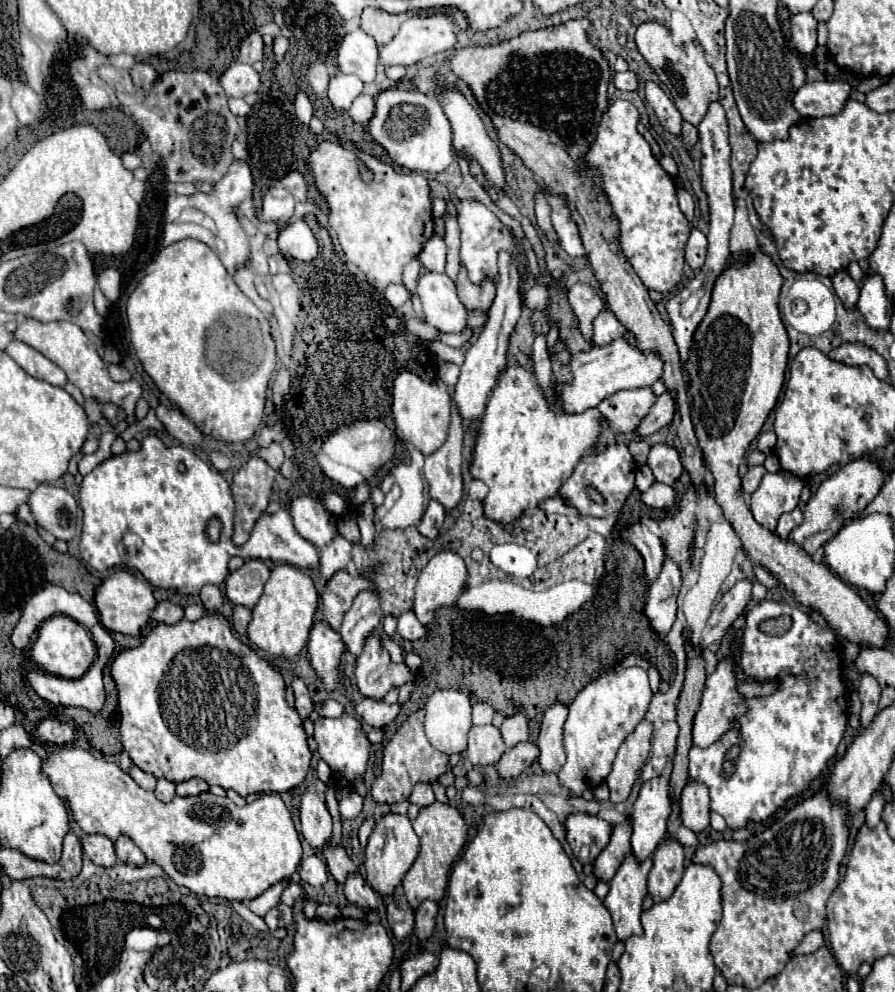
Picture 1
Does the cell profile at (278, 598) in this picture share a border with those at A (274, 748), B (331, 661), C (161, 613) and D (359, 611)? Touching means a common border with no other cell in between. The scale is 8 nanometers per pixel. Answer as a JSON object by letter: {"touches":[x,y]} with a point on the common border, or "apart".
{"A":{"touches":[253,646]},"B":{"touches":[308,636]},"C":"apart","D":"apart"}

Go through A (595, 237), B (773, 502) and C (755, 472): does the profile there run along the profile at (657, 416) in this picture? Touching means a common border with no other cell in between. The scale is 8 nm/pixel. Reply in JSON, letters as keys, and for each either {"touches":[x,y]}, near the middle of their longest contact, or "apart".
{"A":{"touches":[675,405]},"B":"apart","C":"apart"}

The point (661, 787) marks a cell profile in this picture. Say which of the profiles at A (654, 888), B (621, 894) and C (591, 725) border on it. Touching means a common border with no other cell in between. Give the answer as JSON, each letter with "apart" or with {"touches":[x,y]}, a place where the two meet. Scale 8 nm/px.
{"A":{"touches":[657,846]},"B":{"touches":[638,859]},"C":"apart"}

